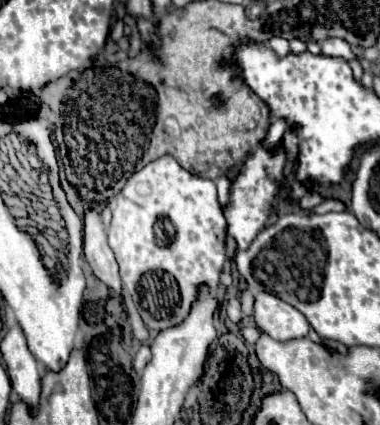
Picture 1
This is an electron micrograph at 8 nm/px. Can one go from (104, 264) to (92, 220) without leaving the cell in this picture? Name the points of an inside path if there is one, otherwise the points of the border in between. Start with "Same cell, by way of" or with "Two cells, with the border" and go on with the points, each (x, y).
Same cell, by way of (95, 242)

